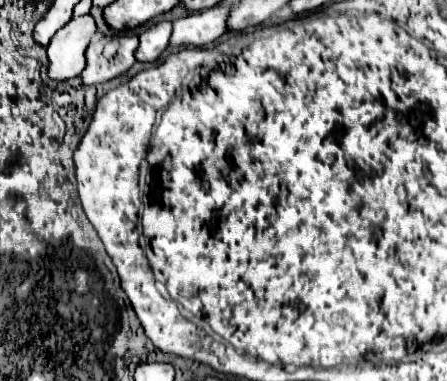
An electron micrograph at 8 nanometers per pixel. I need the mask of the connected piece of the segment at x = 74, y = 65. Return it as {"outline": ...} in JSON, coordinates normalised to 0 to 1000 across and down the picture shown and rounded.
{"outline":[[[179,42],[179,52],[157,52],[134,84],[125,84],[116,94],[112,115],[103,121],[103,136],[107,136],[107,199],[112,199],[112,210],[148,215],[157,205],[170,205],[192,178],[188,136],[197,126],[201,100],[210,94],[210,84],[215,84],[210,47],[206,42]]]}

